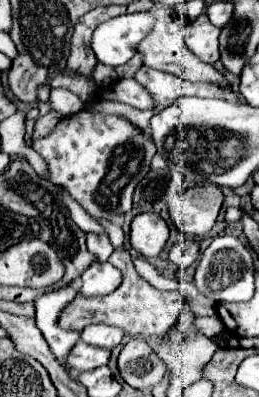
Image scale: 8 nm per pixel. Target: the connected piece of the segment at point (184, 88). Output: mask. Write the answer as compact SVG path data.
M142 66L136 74L136 80L154 96L156 108L166 108L180 96L198 96L198 98L224 98L234 102L236 96L232 92L222 92L216 84L204 84L204 82L186 82L178 76L172 76L168 72L152 70L148 66Z

